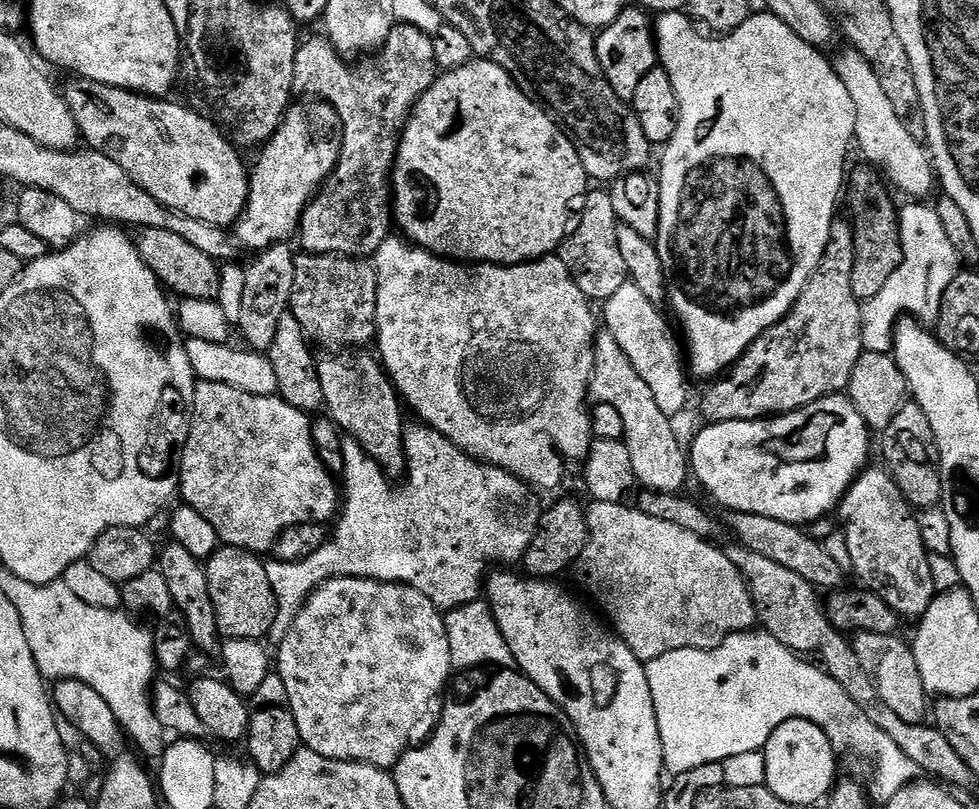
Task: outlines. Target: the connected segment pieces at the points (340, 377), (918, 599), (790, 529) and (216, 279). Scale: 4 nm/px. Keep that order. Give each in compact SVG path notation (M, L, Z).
M328 354L316 365L322 382L324 408L332 420L351 439L364 447L366 454L389 478L403 477L406 472L404 458L404 412L402 401L392 379L375 355Z
M873 466L865 467L864 471L856 477L856 481L851 484L851 486L846 490L846 494L840 497L840 502L838 505L838 513L840 512L840 520L844 523L844 548L848 551L847 563L850 565L852 563L852 568L856 571L856 576L861 585L867 588L868 591L878 594L878 598L882 598L882 602L886 602L886 606L890 606L894 609L896 613L901 616L901 618L908 618L908 616L913 616L913 618L919 618L926 614L926 610L930 606L930 602L938 594L936 587L934 586L934 574L930 574L930 562L928 561L930 555L930 549L924 545L924 536L920 533L920 524L915 520L912 515L914 515L914 509L908 500L902 494L902 490L898 490L898 486L894 482L892 473L888 471L887 467L879 466L880 468L872 468Z
M749 512L727 513L726 528L729 533L737 536L739 543L745 548L754 550L754 554L763 554L765 558L771 558L778 562L785 570L791 570L793 574L799 574L806 578L817 590L840 590L845 587L845 565L835 560L827 552L825 545L809 536L803 527L778 522L778 518L766 518L762 514L750 514Z
M141 228L135 233L134 243L145 266L156 275L169 293L186 300L215 301L220 295L220 268L202 250L196 249L186 238L171 230Z

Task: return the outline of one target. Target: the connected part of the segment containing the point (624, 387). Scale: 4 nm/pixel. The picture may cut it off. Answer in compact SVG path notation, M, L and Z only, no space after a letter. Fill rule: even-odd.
M607 330L596 334L594 370L588 383L588 394L595 403L605 403L618 410L625 426L622 441L629 448L635 483L649 492L683 493L684 483L690 480L690 460L685 449L684 452L680 449L680 440L672 429L673 421L662 412L654 400L653 391L642 382L625 351Z

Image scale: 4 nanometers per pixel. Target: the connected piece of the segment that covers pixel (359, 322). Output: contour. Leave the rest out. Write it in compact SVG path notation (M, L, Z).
M300 254L296 256L296 269L294 270L294 282L292 283L292 302L290 311L294 314L294 318L298 318L298 322L302 326L305 336L313 345L328 348L324 350L356 350L359 344L372 344L376 339L376 303L378 302L378 278L376 277L376 269L367 259L357 258L354 256L331 256L330 254Z

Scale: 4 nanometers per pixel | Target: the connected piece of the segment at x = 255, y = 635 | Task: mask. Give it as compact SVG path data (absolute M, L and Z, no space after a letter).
M221 545L214 555L205 561L210 600L214 605L218 634L223 639L259 640L272 632L277 618L274 590L267 577L265 563L257 554L240 547Z

